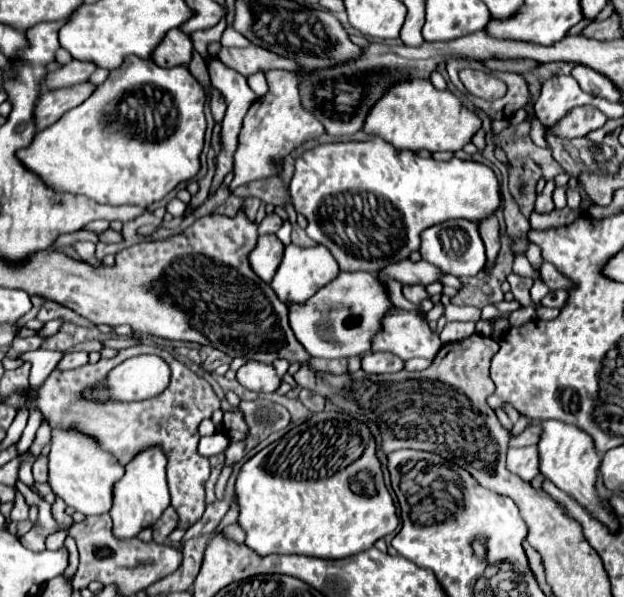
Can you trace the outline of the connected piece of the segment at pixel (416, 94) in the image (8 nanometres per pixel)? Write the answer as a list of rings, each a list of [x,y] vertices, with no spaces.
[[[405,81],[391,87],[369,111],[365,127],[367,133],[379,135],[397,149],[427,149],[427,151],[461,151],[469,139],[481,129],[481,119],[465,109],[461,101],[445,91],[437,91],[431,81]]]

